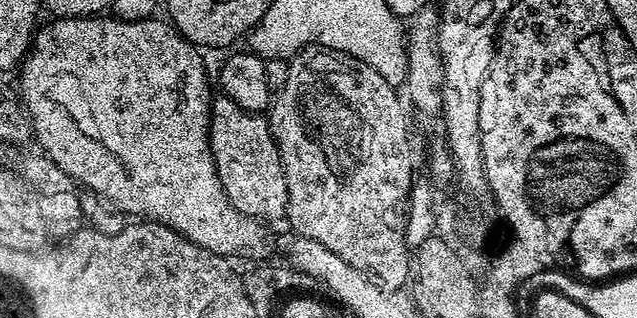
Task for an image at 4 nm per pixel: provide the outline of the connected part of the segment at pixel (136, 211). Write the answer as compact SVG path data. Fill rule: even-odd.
M80 17L80 18L54 18L45 28L34 34L31 50L20 64L21 87L19 98L25 106L25 112L33 126L33 137L36 146L44 156L55 163L60 169L73 178L75 184L80 185L86 192L106 198L114 204L118 211L126 216L136 217L141 221L161 223L171 231L177 231L187 241L199 245L216 255L234 257L242 255L251 261L265 261L269 255L269 239L265 236L266 224L260 219L244 216L239 209L235 209L224 192L219 181L213 160L212 147L209 144L209 120L211 94L209 95L209 75L205 72L205 63L201 60L202 52L187 42L177 31L172 22L160 17L144 19L143 21L123 21L116 17Z

